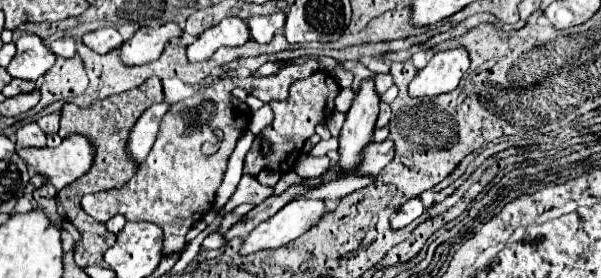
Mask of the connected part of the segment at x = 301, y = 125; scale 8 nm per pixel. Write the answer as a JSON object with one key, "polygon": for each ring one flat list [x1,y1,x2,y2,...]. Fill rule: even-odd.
{"polygon":[[316,72,310,78,296,80,290,86,286,100,274,100,272,112,274,120,270,126,266,126,252,142,252,148,246,154,244,160,244,174,258,176,262,170,274,170,274,172,288,172,294,168,304,142,314,134,316,124,324,122,334,112,334,98,338,94,338,84,326,74]]}

